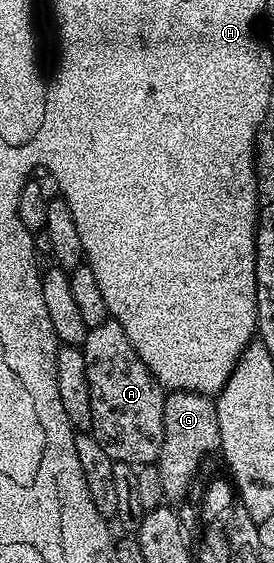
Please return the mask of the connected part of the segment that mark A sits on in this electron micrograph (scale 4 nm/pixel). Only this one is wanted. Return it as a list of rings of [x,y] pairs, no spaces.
[[[110,317],[102,325],[91,328],[82,350],[89,379],[91,435],[106,449],[113,463],[125,463],[134,468],[155,464],[164,436],[165,388],[152,376],[142,357],[134,353],[126,329],[122,329],[116,319]]]

